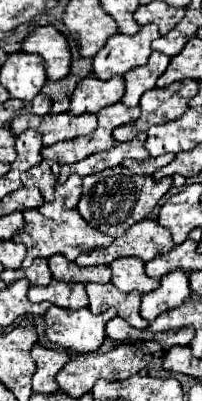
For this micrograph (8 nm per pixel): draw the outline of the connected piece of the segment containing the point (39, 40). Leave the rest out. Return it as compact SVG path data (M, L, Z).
M52 25L34 29L28 35L28 39L24 41L22 51L26 51L26 53L38 53L44 59L46 75L52 81L64 79L70 73L72 55L70 55L70 49L68 49L68 41Z

